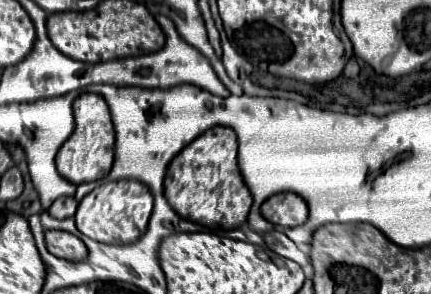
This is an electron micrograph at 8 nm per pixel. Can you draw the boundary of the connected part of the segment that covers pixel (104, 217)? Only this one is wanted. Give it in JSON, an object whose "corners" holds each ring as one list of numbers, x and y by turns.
{"corners":[[134,179,108,181,88,193,74,215,76,227,86,237,100,243,132,243,136,241,148,227,148,219,152,213,152,193,148,187]]}

